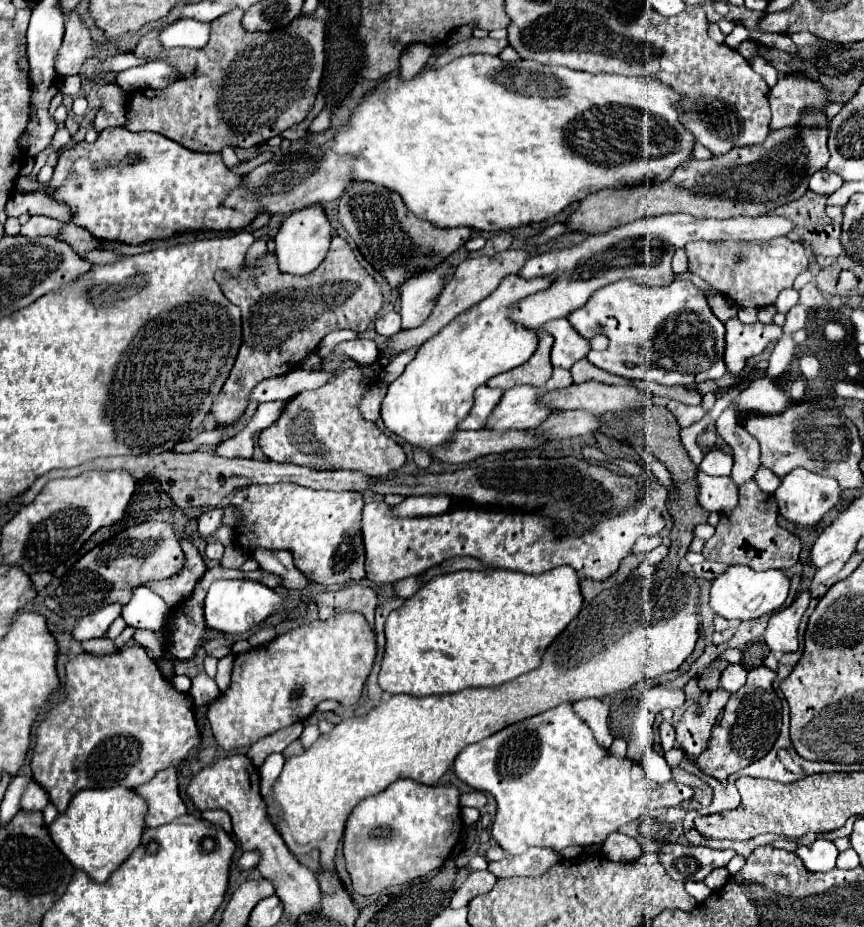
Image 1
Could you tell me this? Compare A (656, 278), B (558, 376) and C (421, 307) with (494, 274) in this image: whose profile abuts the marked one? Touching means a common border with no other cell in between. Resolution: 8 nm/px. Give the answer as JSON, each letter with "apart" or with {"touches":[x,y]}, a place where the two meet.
{"A":{"touches":[523,264]},"B":"apart","C":{"touches":[429,315]}}

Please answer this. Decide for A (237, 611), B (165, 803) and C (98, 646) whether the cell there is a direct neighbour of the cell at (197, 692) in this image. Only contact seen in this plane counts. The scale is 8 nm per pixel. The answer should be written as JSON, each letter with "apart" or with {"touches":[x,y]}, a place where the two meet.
{"A":"apart","B":"apart","C":"apart"}

